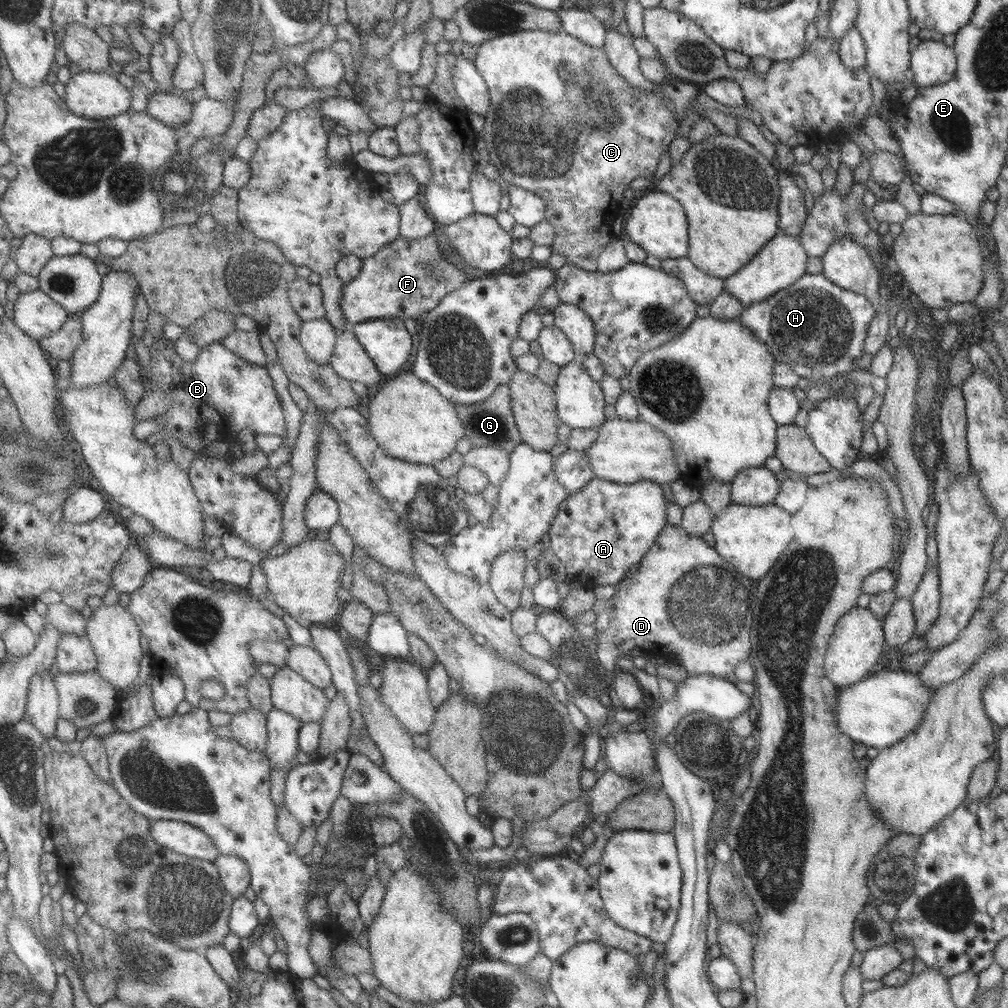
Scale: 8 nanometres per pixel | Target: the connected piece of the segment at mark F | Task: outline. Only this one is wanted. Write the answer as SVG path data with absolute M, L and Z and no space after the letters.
M431 233L417 240L399 236L397 241L383 247L375 257L365 259L361 274L355 280L343 284L345 295L341 299L341 308L347 322L354 326L387 317L423 319L449 293L471 281L462 268L447 262L441 253L437 236Z

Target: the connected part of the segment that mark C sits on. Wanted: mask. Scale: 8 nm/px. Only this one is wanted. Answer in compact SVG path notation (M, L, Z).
M520 30L504 34L504 36L497 36L480 46L474 63L478 66L479 72L483 74L483 78L486 79L492 96L490 110L484 116L484 129L481 131L481 137L486 142L490 162L498 169L505 182L535 192L547 202L546 219L555 226L556 230L555 242L551 246L553 252L567 256L568 264L583 267L591 272L597 271L598 257L609 242L611 220L613 220L615 212L619 210L623 190L637 176L654 178L655 166L657 166L661 154L668 150L670 142L676 136L678 120L673 118L665 104L661 104L661 99L663 99L661 90L653 88L647 91L629 85L627 80L618 74L613 64L606 58L606 52L603 51L603 48L587 46L585 42L565 31Z

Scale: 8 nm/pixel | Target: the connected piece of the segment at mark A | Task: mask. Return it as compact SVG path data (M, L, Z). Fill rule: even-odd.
M593 477L584 490L569 495L560 505L549 533L551 550L565 566L570 579L577 579L583 583L591 582L595 586L616 586L625 572L642 560L661 533L666 524L665 504L661 485L650 481L625 485Z

